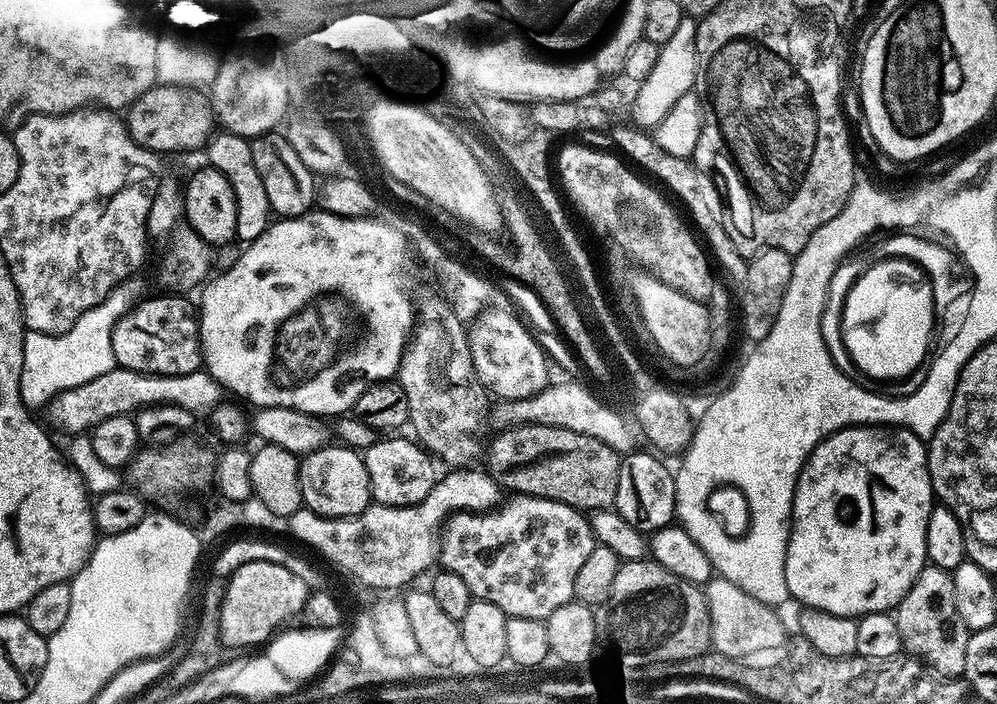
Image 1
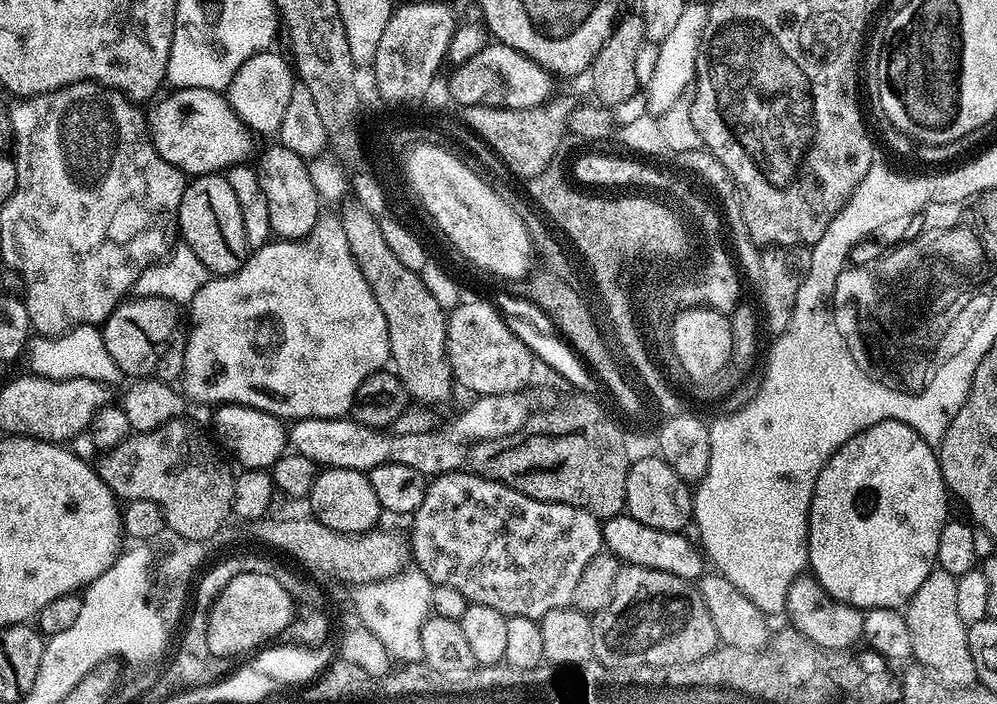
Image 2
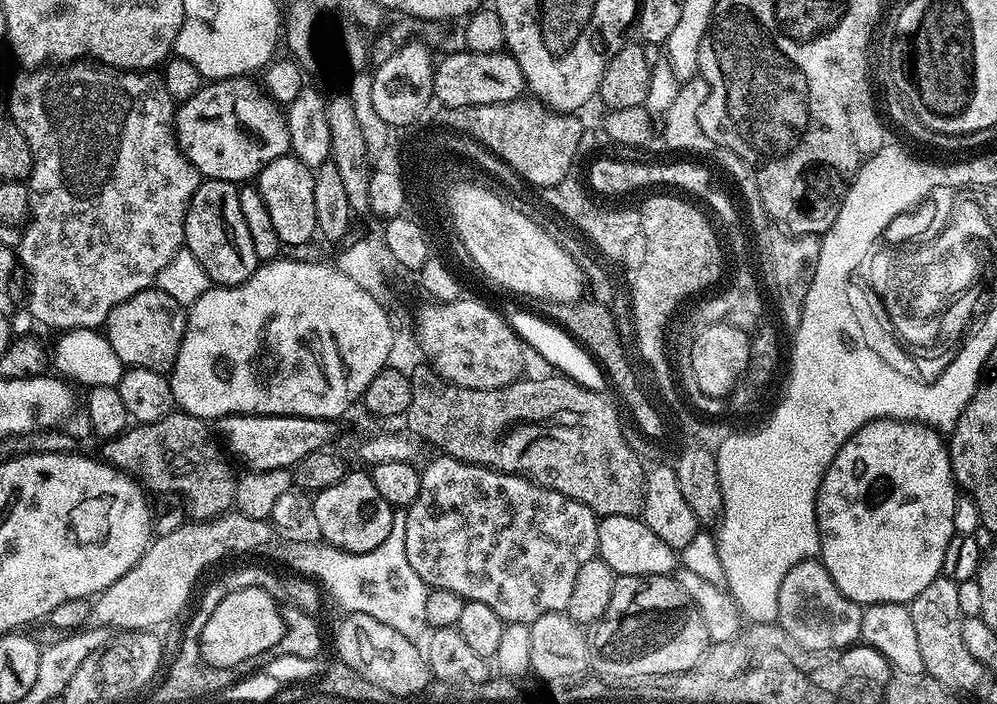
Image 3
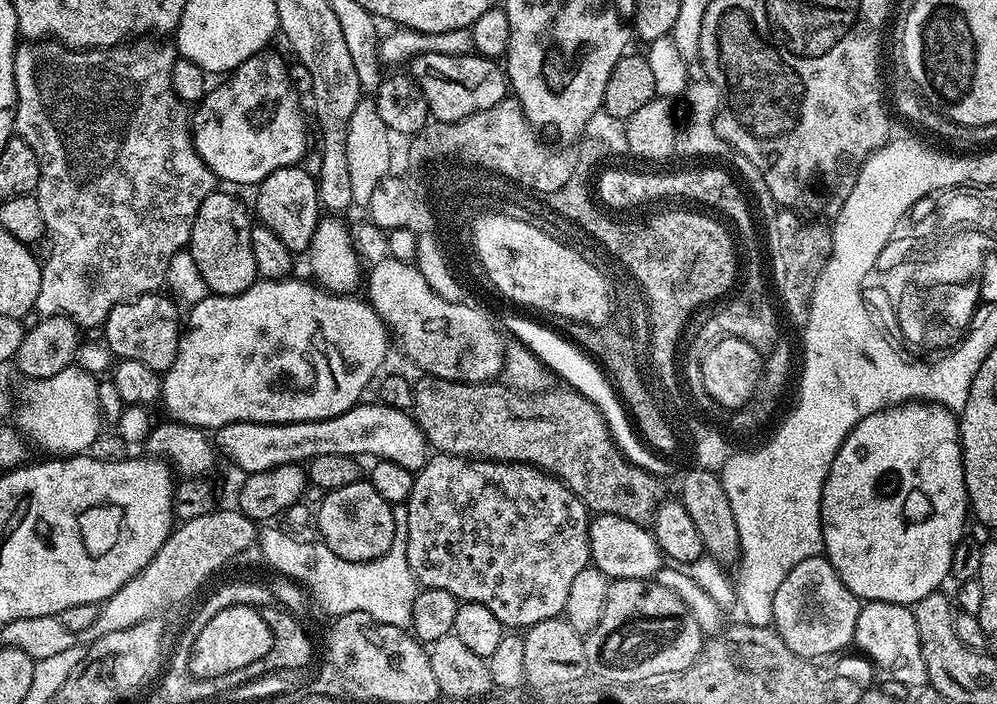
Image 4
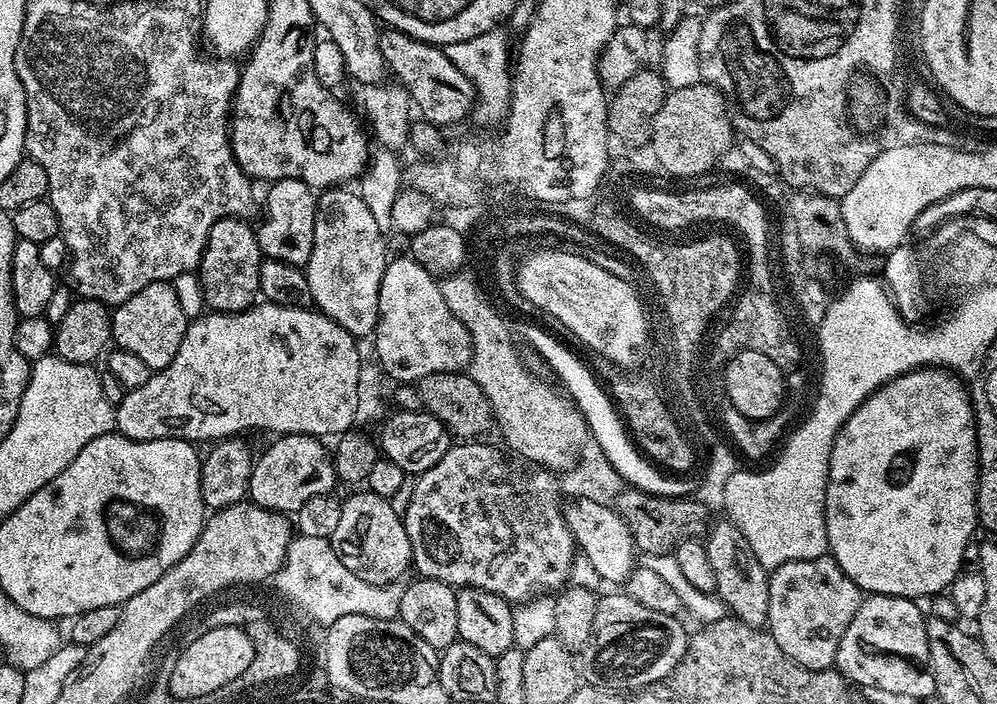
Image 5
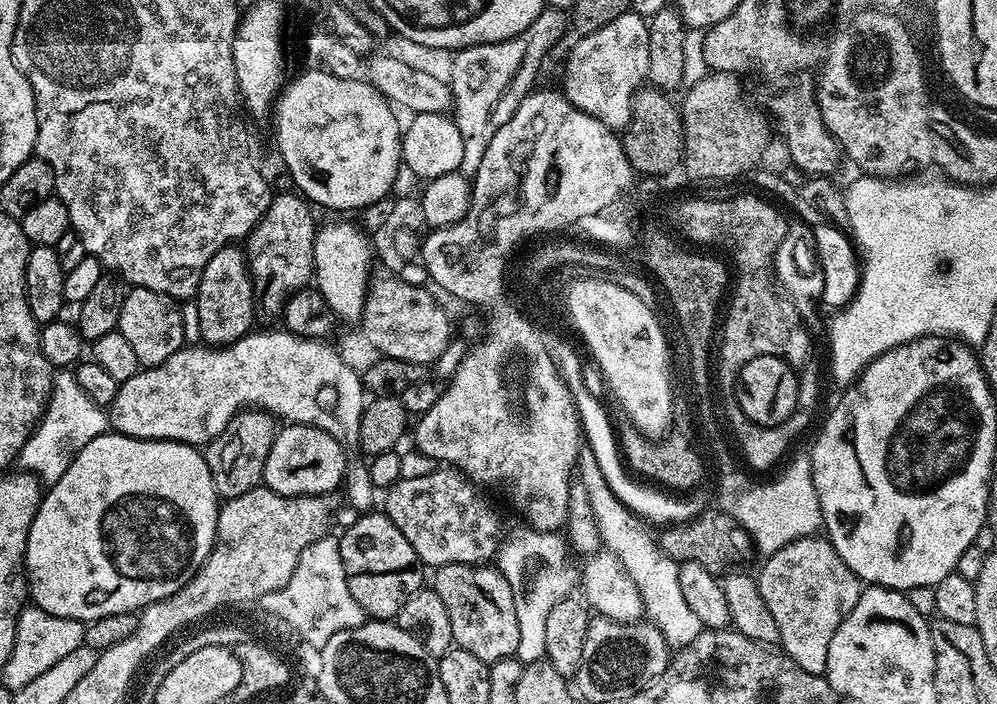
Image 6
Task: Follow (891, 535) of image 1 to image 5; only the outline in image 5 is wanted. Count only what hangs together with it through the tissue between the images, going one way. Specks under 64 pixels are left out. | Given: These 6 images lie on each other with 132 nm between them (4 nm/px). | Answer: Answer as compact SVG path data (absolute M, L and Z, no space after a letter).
M929 366L903 372L898 378L883 384L874 394L866 397L856 407L854 414L840 427L832 444L828 459L828 485L824 491L824 521L828 535L828 552L838 562L840 569L860 588L861 593L877 596L906 596L931 598L951 589L952 581L962 571L962 550L973 539L972 531L978 528L976 515L976 484L980 480L979 444L976 441L976 414L974 400L964 389L965 381L946 368Z

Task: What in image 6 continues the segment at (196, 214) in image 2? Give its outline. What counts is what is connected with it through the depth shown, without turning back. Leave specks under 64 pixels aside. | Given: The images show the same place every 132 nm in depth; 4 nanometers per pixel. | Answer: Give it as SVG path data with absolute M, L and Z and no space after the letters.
M229 246L218 250L202 270L194 297L198 306L200 340L208 346L227 346L253 331L252 319L258 313L258 293L252 286L250 260L245 249Z

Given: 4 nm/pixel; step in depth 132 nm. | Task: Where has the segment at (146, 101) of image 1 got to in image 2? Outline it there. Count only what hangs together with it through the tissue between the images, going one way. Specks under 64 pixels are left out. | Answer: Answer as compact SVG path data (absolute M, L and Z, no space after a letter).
M178 88L169 93L169 96L161 95L151 105L153 108L147 109L146 112L148 139L151 140L154 150L158 150L163 160L170 162L189 177L195 178L223 173L232 165L249 159L248 151L252 148L253 137L243 122L236 117L228 103L227 95L205 88Z

